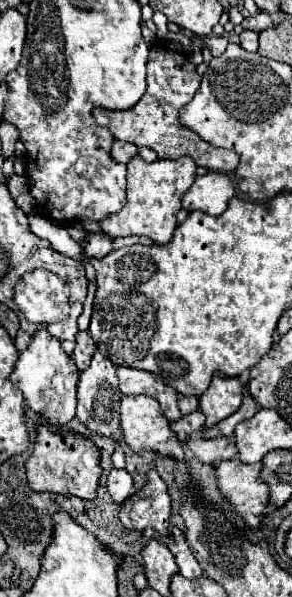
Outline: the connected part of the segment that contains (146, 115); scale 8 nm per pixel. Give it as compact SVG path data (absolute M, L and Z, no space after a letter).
M155 44L151 46L151 52L149 52L147 90L141 96L141 100L129 110L95 108L93 118L99 126L109 128L117 140L133 142L137 146L147 146L155 150L161 160L177 160L177 158L189 156L197 162L197 166L205 166L209 170L219 170L219 172L235 170L239 162L237 154L225 148L211 146L209 142L201 140L193 130L189 130L179 120L181 106L187 104L195 96L199 82L201 82L201 74L197 72L195 64L189 60L187 54L171 50L167 44Z

